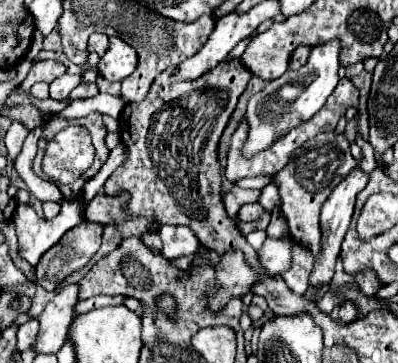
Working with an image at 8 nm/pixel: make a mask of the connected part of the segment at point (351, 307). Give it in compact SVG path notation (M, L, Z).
M346 299L344 305L338 309L338 319L340 323L352 323L358 319L358 303L352 301L352 299Z

